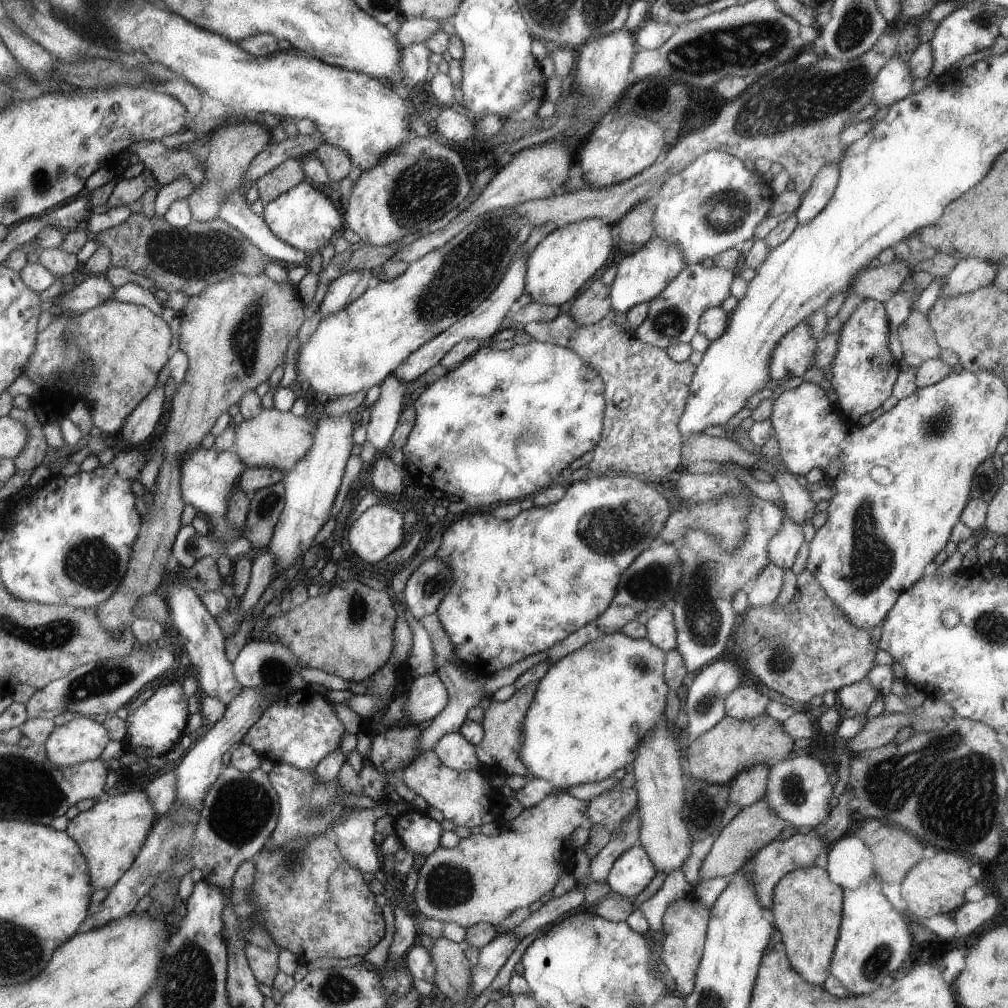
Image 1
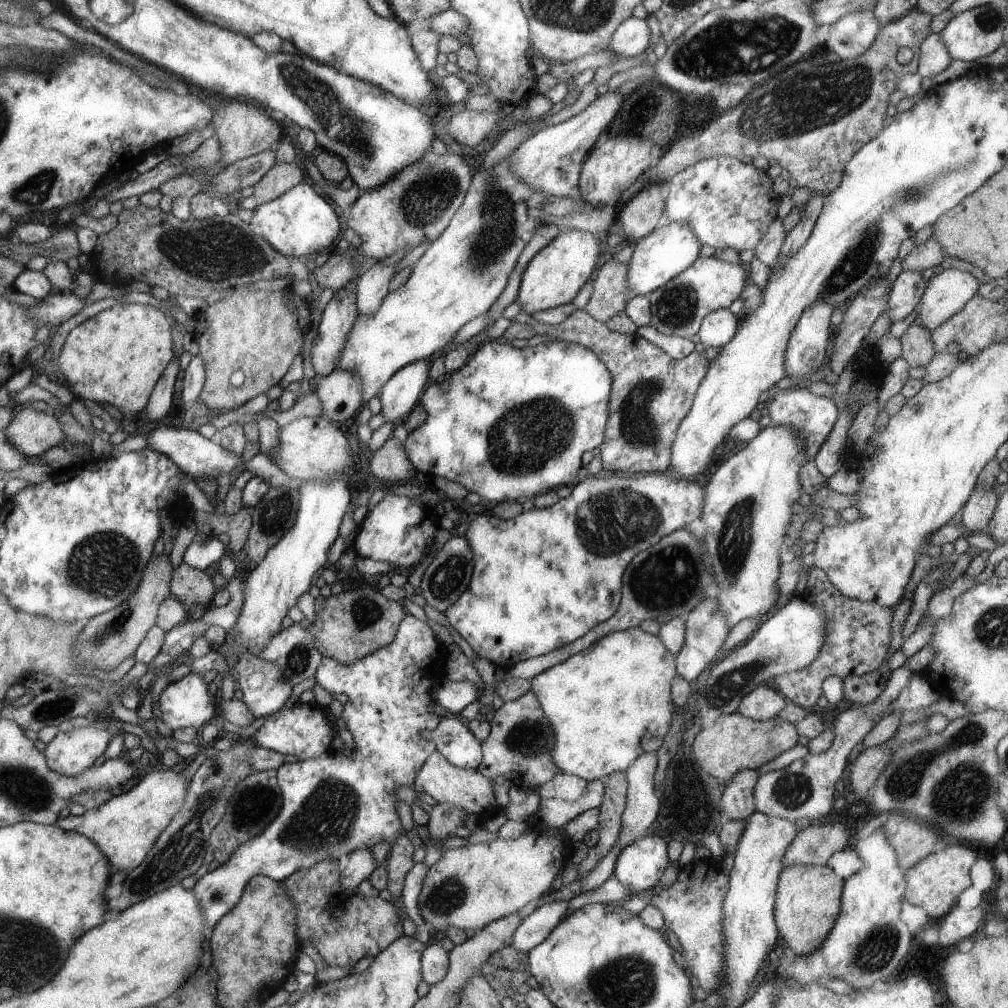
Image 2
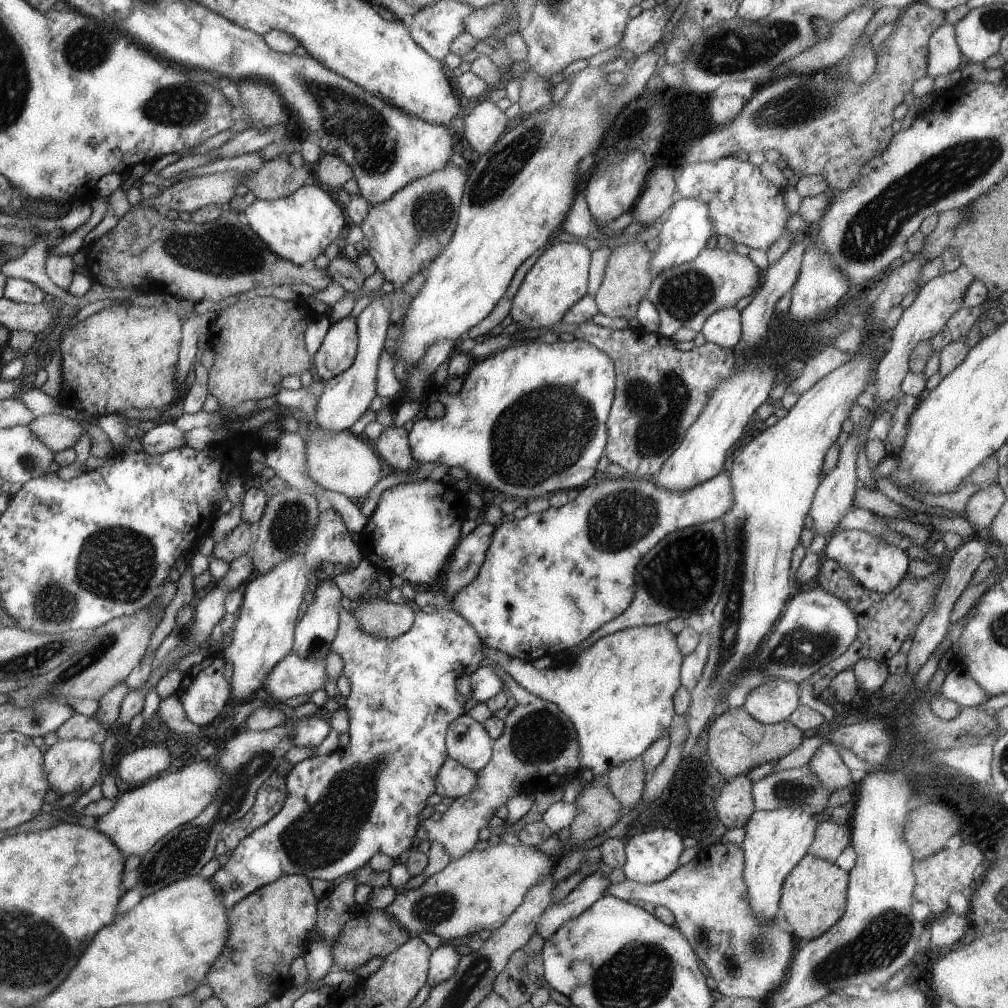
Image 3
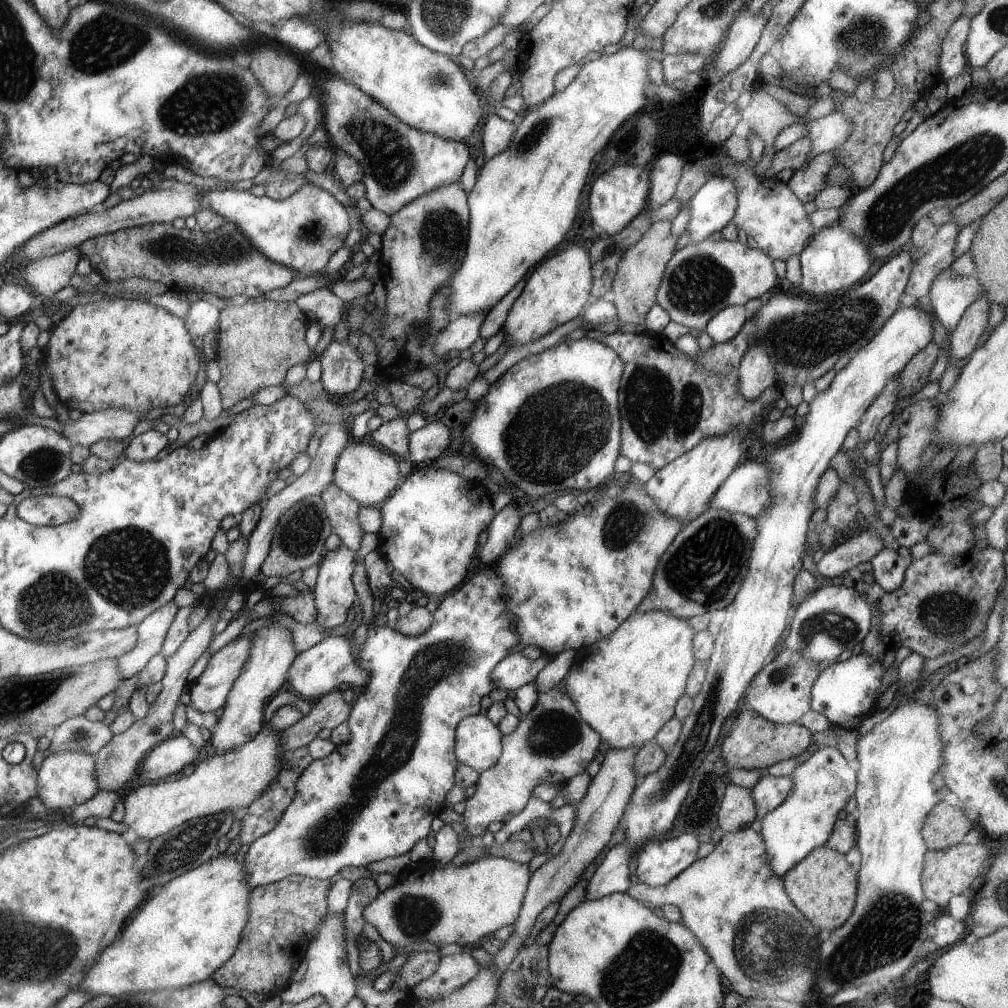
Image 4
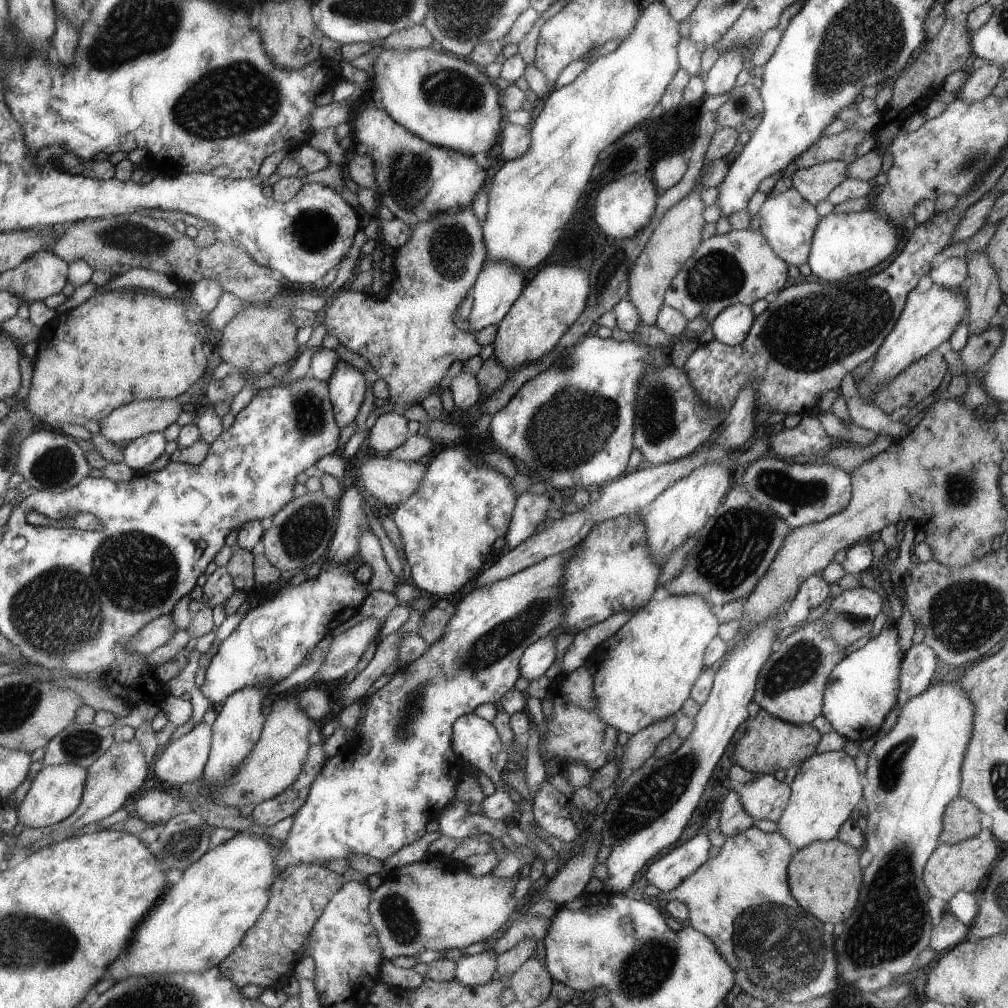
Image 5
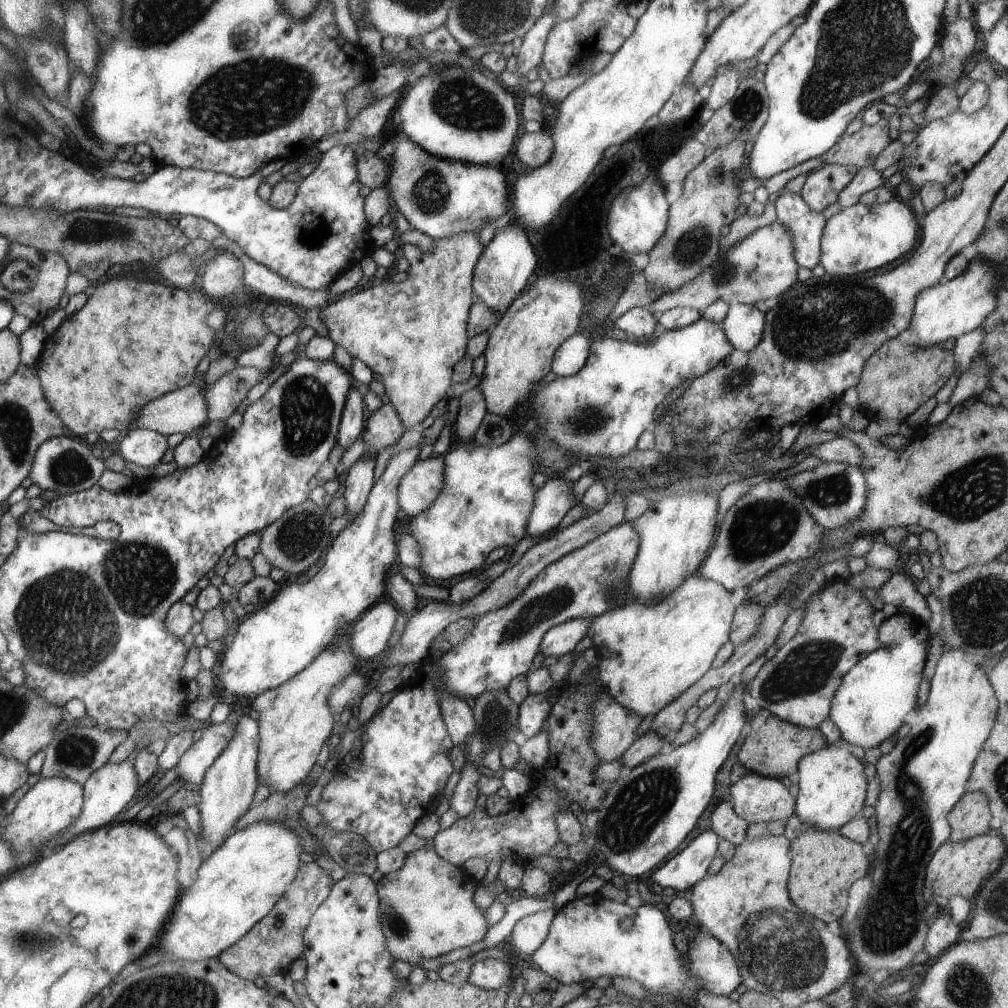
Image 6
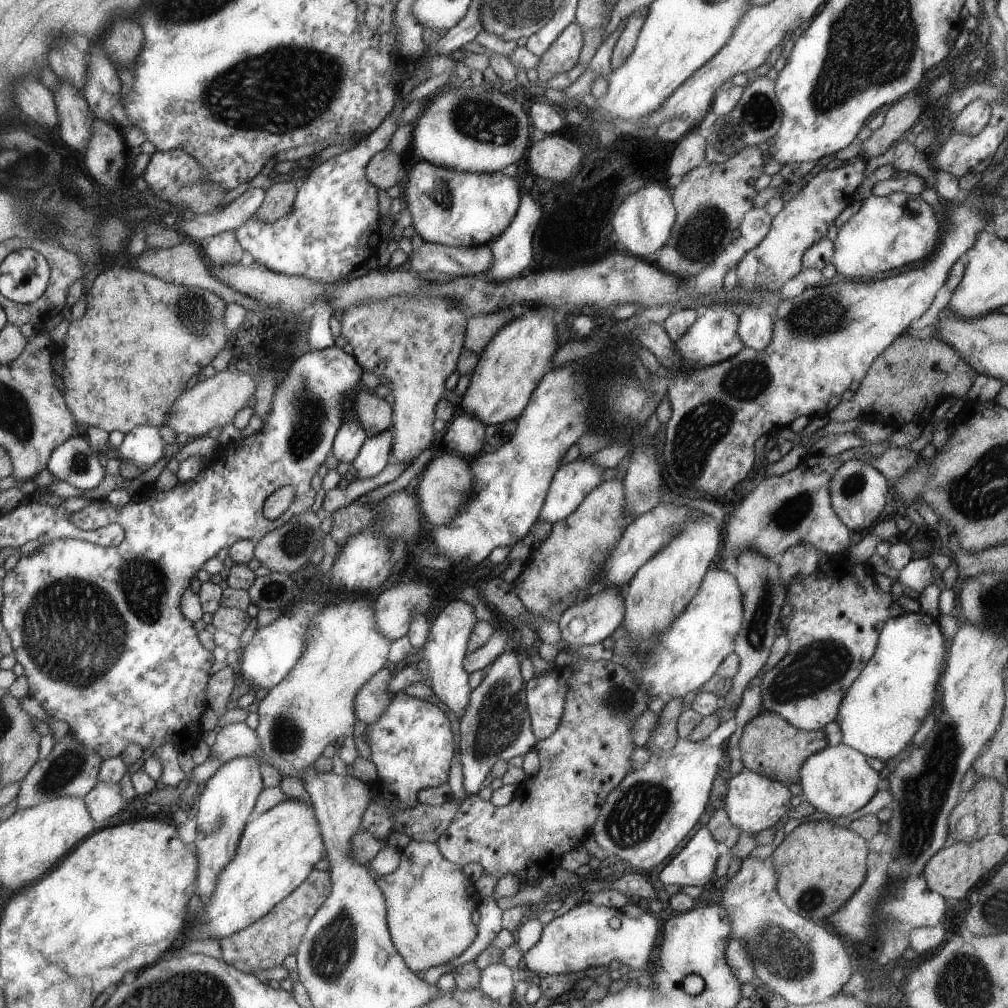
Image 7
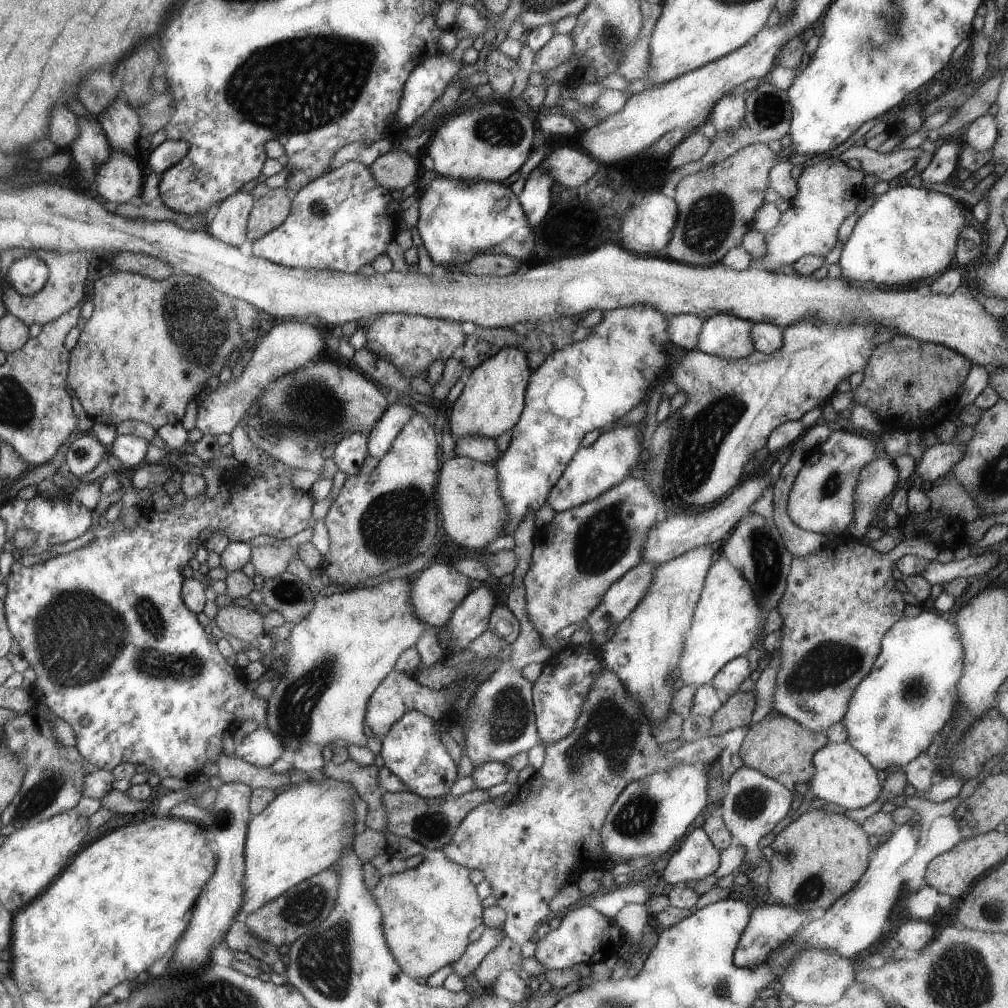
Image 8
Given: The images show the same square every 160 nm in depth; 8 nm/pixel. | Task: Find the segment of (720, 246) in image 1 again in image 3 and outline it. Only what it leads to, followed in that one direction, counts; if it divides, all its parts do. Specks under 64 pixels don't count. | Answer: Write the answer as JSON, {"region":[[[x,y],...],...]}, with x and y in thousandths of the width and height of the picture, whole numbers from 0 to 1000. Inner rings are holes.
{"region":[[[726,155],[708,161],[675,163],[672,188],[675,196],[690,195],[703,202],[708,233],[720,233],[742,246],[761,249],[783,225],[785,210],[780,206],[777,188],[764,181],[753,167]]]}

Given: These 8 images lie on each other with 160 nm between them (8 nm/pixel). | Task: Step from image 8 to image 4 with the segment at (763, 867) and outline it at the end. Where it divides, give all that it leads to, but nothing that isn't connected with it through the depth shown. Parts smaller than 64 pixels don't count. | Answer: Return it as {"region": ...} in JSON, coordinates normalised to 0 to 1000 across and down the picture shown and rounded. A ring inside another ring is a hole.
{"region":[[[761,767],[745,783],[751,803],[751,813],[756,813],[762,806],[767,806],[779,797],[788,784],[788,776],[782,770],[768,772]]]}

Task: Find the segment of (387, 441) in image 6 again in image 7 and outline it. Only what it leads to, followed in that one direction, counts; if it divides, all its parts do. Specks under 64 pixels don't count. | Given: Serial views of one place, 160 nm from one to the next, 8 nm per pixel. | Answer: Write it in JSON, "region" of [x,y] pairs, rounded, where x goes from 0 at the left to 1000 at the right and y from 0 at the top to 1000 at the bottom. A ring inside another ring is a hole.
{"region":[[[357,389],[353,393],[351,411],[365,431],[365,435],[369,435],[387,427],[391,409],[389,409],[389,403],[377,393],[369,389]]]}

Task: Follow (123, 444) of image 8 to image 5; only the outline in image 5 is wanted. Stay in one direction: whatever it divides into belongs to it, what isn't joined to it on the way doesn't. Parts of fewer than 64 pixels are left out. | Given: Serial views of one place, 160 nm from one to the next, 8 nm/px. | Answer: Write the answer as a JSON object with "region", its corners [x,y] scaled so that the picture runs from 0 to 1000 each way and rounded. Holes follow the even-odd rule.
{"region":[[[161,430],[139,433],[123,440],[121,459],[136,468],[151,460],[164,449],[166,438]]]}

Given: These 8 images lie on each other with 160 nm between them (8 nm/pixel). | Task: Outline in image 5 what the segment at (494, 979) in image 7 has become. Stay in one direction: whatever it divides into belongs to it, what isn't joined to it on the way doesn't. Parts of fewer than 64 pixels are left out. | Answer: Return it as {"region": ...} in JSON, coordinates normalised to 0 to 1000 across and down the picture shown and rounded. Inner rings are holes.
{"region":[[[480,943],[471,948],[459,948],[452,954],[453,963],[450,973],[461,978],[477,978],[490,973],[493,963],[493,946]]]}

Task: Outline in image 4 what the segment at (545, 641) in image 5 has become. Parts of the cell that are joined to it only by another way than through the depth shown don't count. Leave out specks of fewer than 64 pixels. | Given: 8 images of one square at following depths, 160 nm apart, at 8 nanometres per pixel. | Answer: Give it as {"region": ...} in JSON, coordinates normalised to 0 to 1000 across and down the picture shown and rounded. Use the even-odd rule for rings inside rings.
{"region":[[[516,644],[510,645],[489,666],[489,677],[494,684],[512,686],[522,679],[531,678],[534,669],[545,659],[544,652],[538,651],[533,655],[526,655],[524,651],[516,649]]]}

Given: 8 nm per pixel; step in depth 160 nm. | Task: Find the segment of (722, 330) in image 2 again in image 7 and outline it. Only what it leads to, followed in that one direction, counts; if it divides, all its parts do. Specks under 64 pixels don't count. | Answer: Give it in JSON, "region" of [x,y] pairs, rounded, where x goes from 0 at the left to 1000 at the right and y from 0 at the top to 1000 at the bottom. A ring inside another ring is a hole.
{"region":[[[739,305],[733,312],[734,335],[740,347],[759,347],[767,335],[767,315],[752,305]]]}

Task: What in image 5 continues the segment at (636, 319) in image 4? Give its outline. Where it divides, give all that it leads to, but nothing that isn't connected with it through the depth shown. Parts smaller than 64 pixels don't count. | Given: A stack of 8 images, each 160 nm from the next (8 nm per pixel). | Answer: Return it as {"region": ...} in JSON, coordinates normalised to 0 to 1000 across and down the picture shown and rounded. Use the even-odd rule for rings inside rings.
{"region":[[[692,179],[688,188],[667,204],[655,222],[649,226],[649,232],[644,235],[641,246],[629,258],[625,272],[623,272],[623,293],[629,306],[635,310],[636,319],[648,323],[659,305],[661,290],[667,285],[673,270],[680,265],[681,258],[688,255],[696,241],[696,226],[698,226],[698,200],[696,200],[696,185]]]}

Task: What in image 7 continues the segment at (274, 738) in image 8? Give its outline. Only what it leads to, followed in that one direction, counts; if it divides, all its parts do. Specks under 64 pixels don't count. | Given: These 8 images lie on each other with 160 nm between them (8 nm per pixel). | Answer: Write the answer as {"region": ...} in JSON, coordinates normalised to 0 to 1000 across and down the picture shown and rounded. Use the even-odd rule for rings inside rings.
{"region":[[[232,716],[218,722],[213,728],[212,740],[208,742],[208,752],[214,752],[219,757],[227,756],[238,750],[248,750],[258,745],[258,734],[254,726],[243,716]]]}

